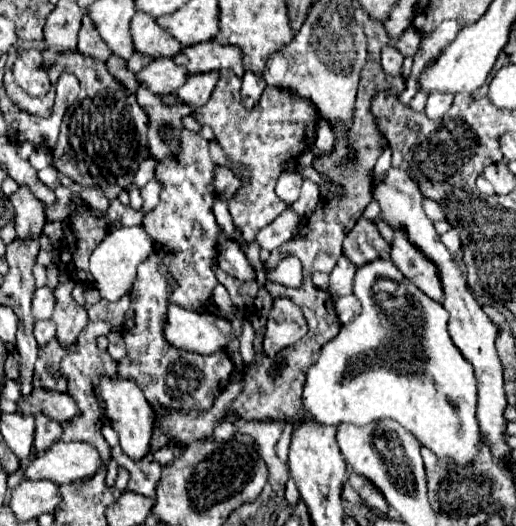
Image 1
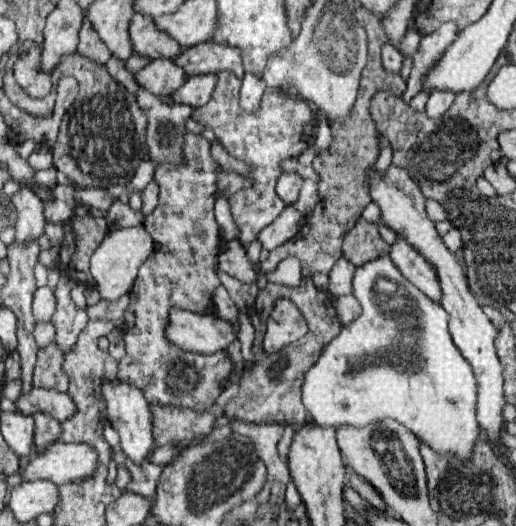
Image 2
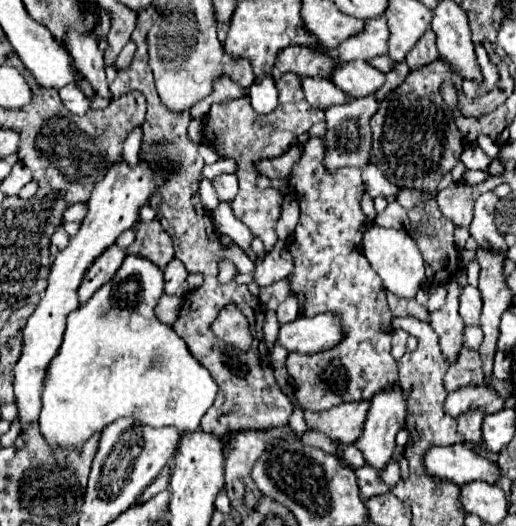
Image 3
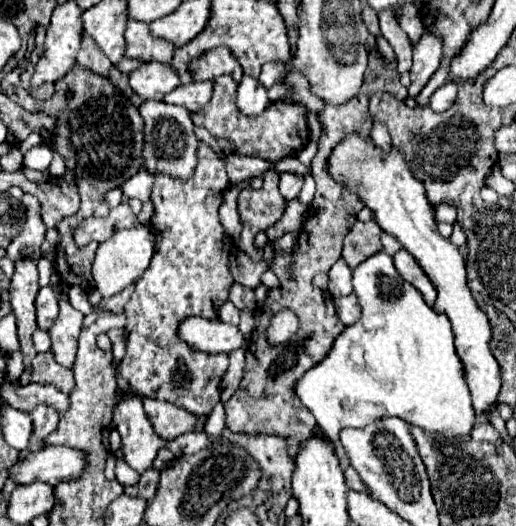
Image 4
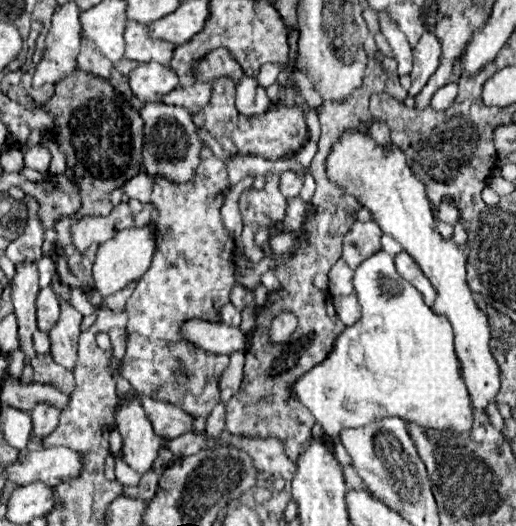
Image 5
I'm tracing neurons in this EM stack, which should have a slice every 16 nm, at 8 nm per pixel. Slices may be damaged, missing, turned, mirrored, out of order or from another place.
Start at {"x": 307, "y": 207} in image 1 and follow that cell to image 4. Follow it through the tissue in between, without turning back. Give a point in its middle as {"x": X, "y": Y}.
{"x": 308, "y": 191}

